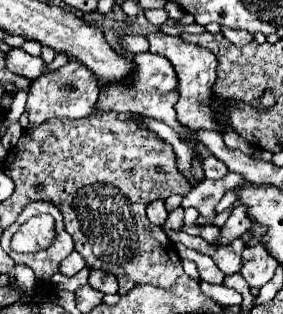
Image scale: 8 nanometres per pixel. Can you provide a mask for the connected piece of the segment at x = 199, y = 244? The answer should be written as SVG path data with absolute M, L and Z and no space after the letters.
M183 231L169 233L169 237L175 243L181 241L185 247L195 249L195 251L199 251L203 255L209 255L225 275L237 273L239 267L241 267L241 251L244 249L244 241L241 238L235 239L229 245L213 245L213 243L207 243L201 237L193 237L193 235L187 235Z

